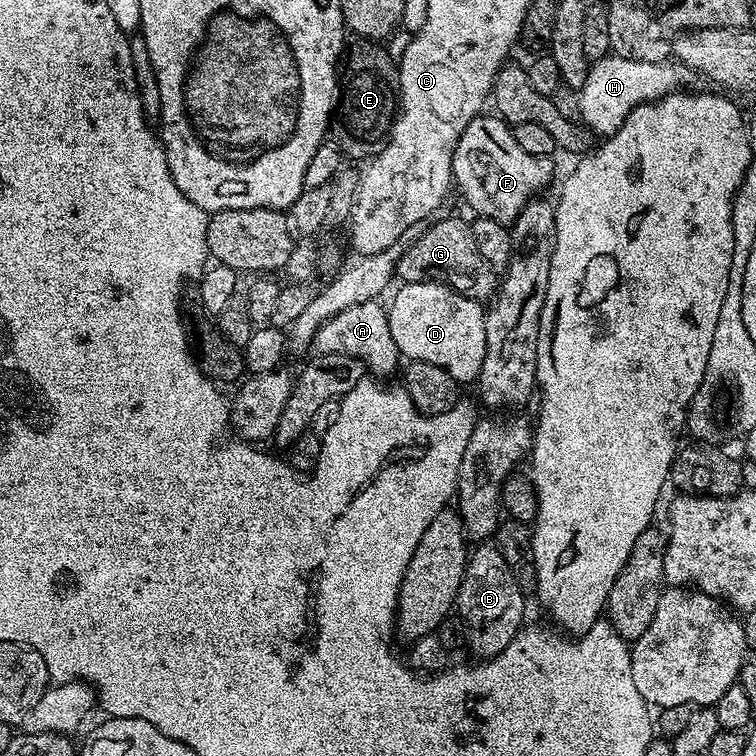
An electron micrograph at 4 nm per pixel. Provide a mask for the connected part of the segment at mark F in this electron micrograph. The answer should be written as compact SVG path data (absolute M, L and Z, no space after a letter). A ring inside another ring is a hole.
M481 114L462 130L455 150L452 151L452 174L454 177L455 191L460 191L460 196L473 208L476 216L494 218L494 222L511 225L518 218L520 211L530 201L541 195L540 192L552 180L552 156L535 156L526 154L522 146L514 139L512 128L500 119L499 115Z

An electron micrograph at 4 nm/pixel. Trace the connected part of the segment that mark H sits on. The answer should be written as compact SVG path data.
M613 54L597 60L588 69L586 82L578 90L580 98L579 119L600 138L607 138L618 131L622 122L639 104L649 104L651 100L661 100L675 93L681 86L680 80L672 72L657 66L651 60L631 60Z

